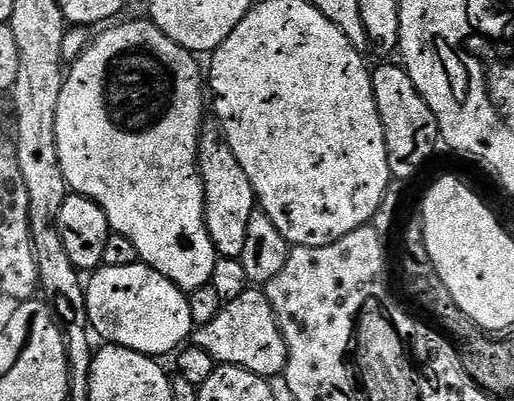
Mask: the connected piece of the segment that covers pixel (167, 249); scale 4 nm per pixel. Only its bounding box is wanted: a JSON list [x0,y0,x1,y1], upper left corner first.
[57,19,217,291]

